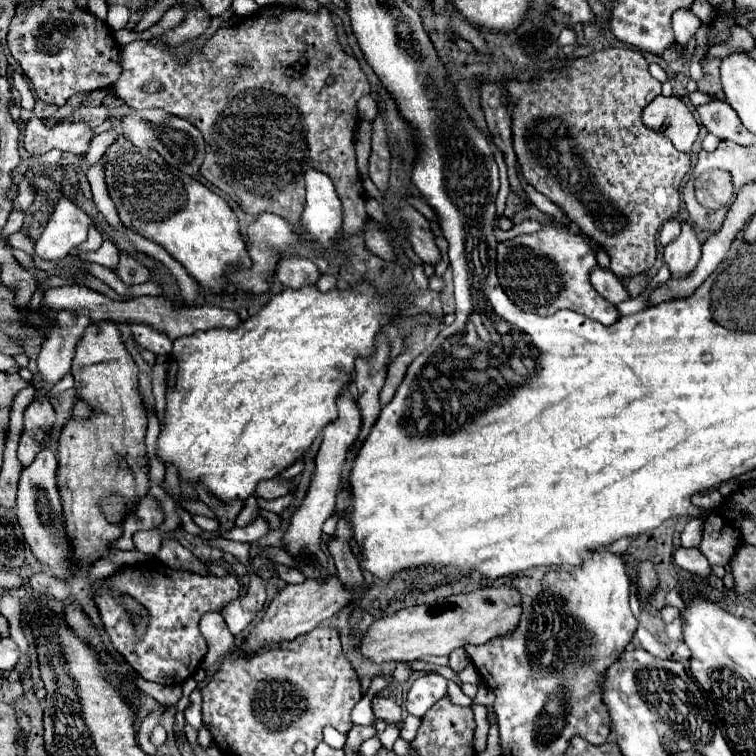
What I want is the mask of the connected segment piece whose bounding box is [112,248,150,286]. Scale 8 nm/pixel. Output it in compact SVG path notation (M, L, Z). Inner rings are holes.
M120 248L120 262L116 268L112 268L112 272L118 274L118 278L128 286L136 286L150 280L150 270L122 248Z

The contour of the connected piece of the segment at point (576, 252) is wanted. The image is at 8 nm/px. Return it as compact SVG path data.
M526 206L526 210L514 216L514 224L522 220L538 220L546 226L540 232L516 236L512 240L498 244L498 278L506 296L526 312L538 316L550 316L558 310L574 310L592 318L600 324L614 324L618 320L618 310L614 304L604 300L590 284L590 270L596 266L596 254L590 238L582 234L572 234L566 224L552 224L552 218L542 214L536 206Z

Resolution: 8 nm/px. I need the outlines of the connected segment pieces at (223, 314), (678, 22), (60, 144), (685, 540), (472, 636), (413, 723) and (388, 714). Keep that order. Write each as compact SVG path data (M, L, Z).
M66 284L66 286L58 286L58 288L48 288L44 292L42 302L52 312L70 310L74 314L86 314L94 322L110 320L110 322L146 324L146 326L152 326L160 332L166 332L172 340L182 338L182 336L190 336L196 330L210 330L210 328L218 328L218 326L236 328L240 324L240 318L238 318L236 312L224 310L224 308L218 308L218 306L182 306L182 308L174 308L170 298L164 298L164 296L158 296L158 298L138 296L138 298L132 298L128 302L120 302L120 300L112 300L112 298L100 294L100 292L94 292L86 286L80 286L80 284Z
M678 10L672 16L672 26L674 26L674 36L676 42L680 46L684 46L686 42L690 42L690 38L694 36L694 32L700 28L700 20L690 12L690 10Z
M32 118L24 128L24 148L30 154L46 154L52 148L70 150L74 154L86 154L94 138L92 128L86 124L56 124L48 128L44 120Z
M692 518L682 532L682 546L696 548L696 546L700 546L700 540L702 540L702 520Z
M478 588L468 594L440 598L434 604L420 604L404 608L396 614L374 620L364 638L358 644L358 650L372 664L382 662L414 662L424 656L448 656L452 650L464 644L482 644L490 638L508 634L508 630L518 626L520 614L520 596L514 588Z
M408 715L400 730L400 737L411 742L412 738L416 736L418 726L420 726L420 718L414 718L414 716Z
M374 696L372 698L372 712L374 712L374 720L386 720L386 722L400 722L400 714L402 708L386 696Z

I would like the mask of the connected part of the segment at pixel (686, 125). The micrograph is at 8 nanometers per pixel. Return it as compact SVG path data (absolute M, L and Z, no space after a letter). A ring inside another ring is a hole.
M676 96L654 98L646 106L646 110L642 114L642 122L648 128L652 128L654 132L660 132L666 138L670 138L670 142L680 152L690 152L690 148L698 136L698 124L696 124L692 112Z

